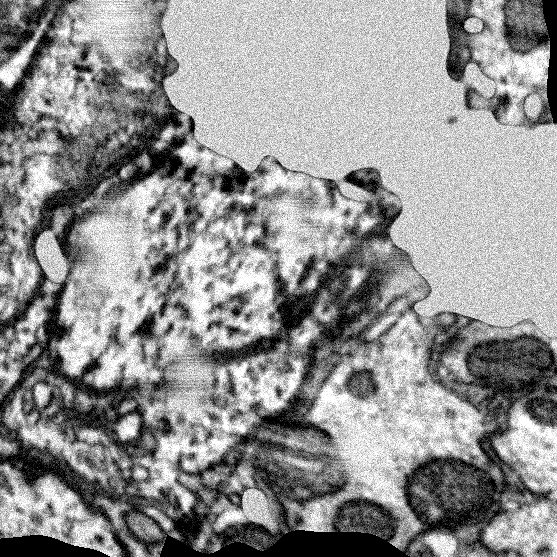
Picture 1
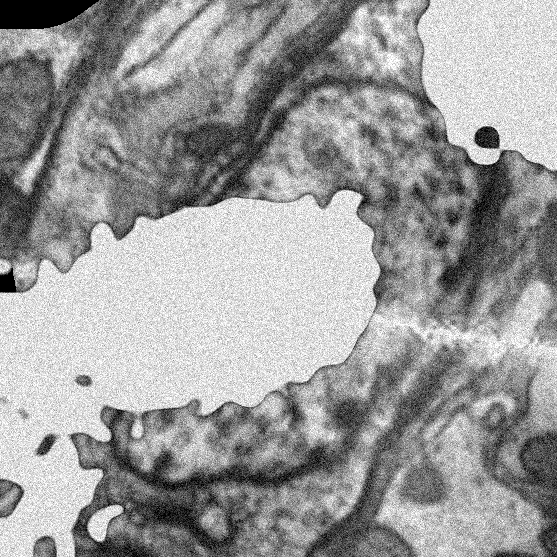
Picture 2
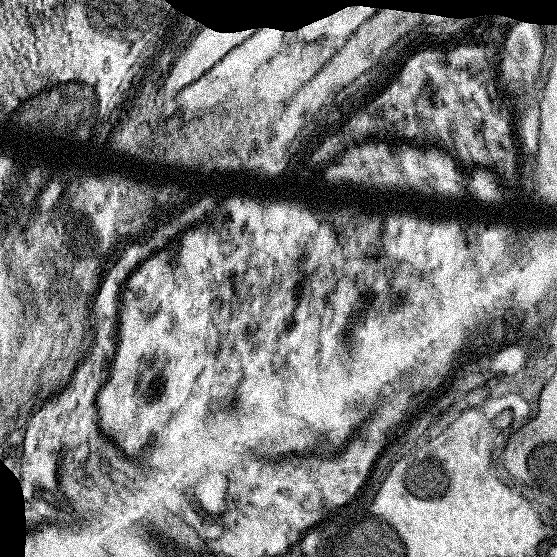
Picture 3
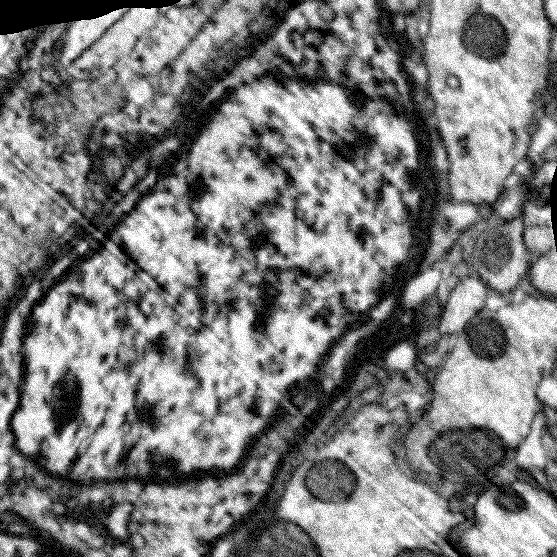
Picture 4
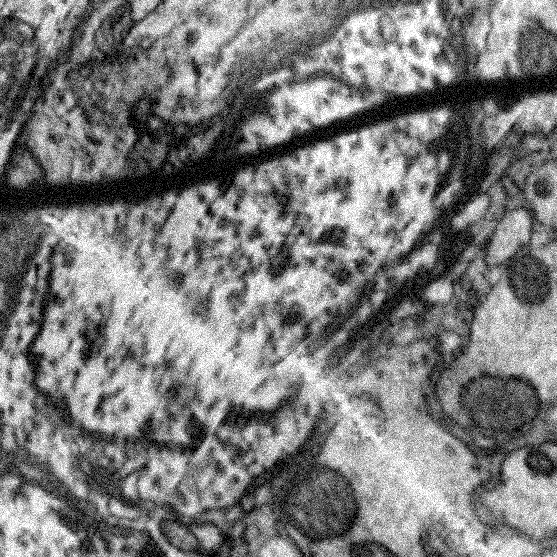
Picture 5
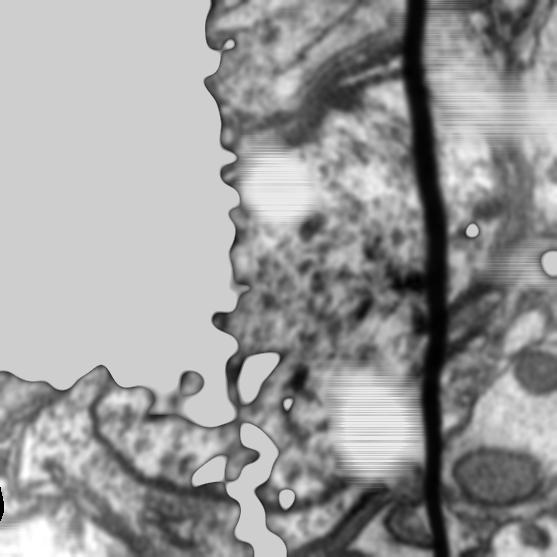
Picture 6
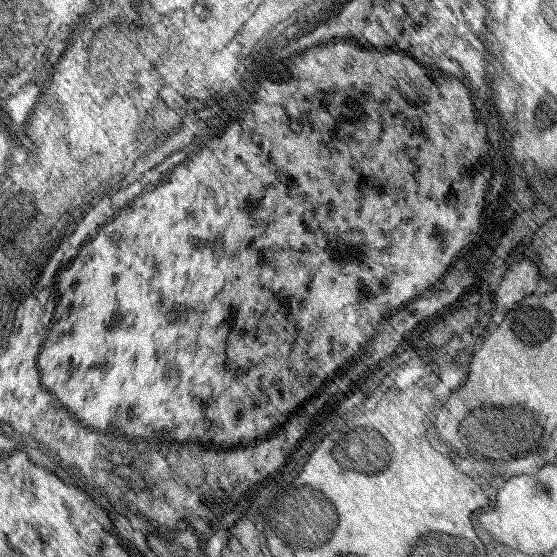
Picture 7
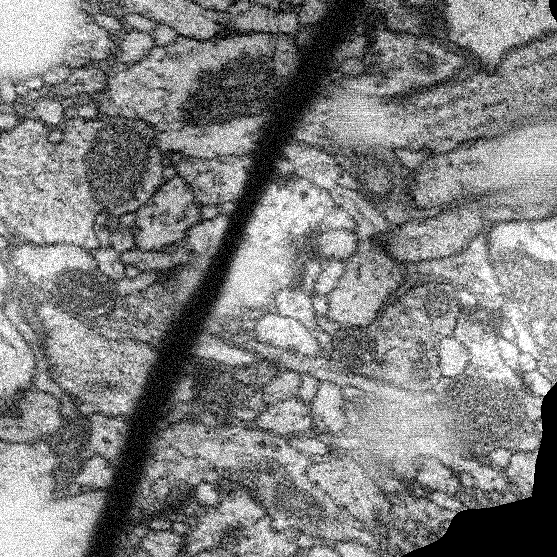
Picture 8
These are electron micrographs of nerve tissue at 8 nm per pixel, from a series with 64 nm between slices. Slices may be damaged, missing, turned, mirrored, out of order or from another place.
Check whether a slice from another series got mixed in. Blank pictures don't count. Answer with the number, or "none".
8

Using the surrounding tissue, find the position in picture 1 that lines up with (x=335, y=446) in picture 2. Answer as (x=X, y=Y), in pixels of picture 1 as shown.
(x=277, y=337)

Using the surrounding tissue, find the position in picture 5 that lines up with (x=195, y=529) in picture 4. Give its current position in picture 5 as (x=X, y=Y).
(x=235, y=469)

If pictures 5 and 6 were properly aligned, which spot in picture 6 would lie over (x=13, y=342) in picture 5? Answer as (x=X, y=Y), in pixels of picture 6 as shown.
(x=79, y=399)

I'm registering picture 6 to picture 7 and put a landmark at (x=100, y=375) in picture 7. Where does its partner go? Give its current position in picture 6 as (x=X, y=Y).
(x=156, y=427)

